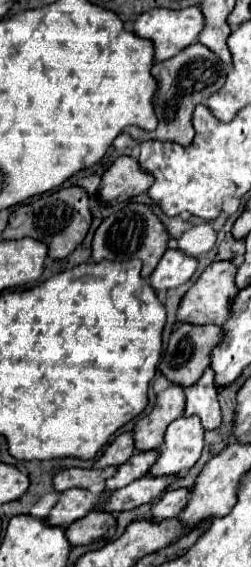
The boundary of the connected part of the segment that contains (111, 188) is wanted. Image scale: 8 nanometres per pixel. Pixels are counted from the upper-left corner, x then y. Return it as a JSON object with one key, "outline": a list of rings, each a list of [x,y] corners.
{"outline":[[[121,156],[105,172],[99,188],[99,196],[103,200],[127,200],[131,196],[147,192],[151,184],[153,184],[153,176],[147,174],[143,168],[139,168],[137,160],[129,156]]]}

